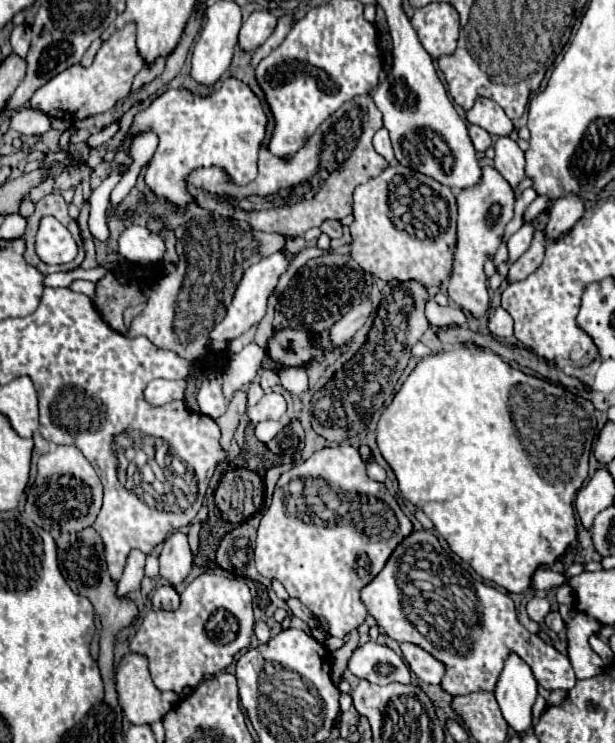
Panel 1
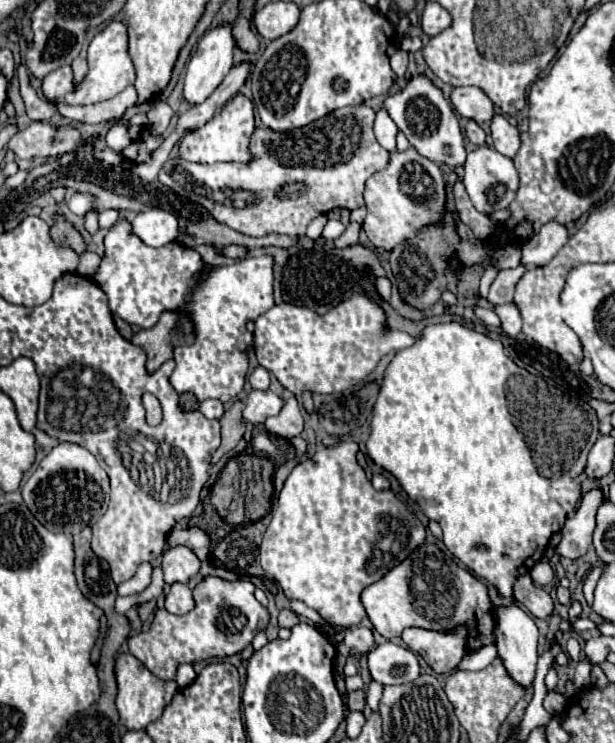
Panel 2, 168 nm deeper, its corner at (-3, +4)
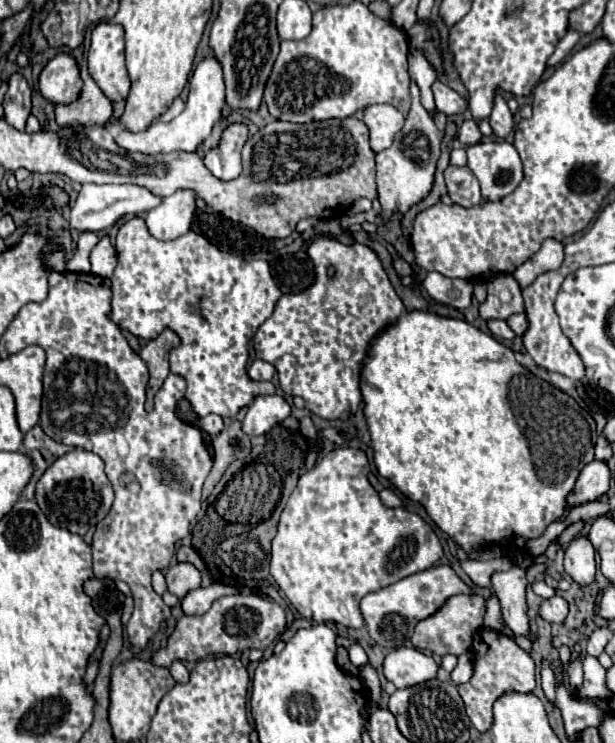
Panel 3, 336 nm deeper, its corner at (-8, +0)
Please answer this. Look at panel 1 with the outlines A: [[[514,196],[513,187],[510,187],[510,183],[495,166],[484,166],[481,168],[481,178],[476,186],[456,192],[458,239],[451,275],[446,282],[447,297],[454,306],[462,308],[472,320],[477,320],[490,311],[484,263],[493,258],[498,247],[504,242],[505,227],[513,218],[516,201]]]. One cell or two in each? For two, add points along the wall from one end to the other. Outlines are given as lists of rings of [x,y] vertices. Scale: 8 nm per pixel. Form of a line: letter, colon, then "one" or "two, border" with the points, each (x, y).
A: one

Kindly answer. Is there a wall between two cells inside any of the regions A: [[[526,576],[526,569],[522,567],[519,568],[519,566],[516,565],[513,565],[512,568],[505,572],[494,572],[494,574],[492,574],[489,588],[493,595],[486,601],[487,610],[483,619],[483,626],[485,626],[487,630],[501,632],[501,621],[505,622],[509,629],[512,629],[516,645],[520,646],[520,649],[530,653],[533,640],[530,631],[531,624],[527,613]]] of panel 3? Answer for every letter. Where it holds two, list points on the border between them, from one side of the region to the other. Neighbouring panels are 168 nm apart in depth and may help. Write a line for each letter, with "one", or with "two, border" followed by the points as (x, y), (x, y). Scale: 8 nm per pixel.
A: two, border (492, 595), (499, 603), (502, 620)

